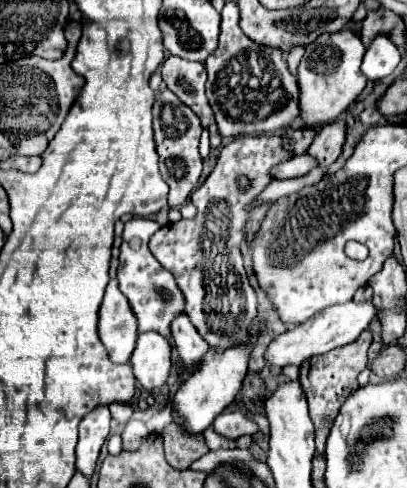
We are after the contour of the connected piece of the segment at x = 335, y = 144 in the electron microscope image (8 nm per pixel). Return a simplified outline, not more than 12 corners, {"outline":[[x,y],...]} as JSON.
{"outline":[[346,122],[316,134],[308,154],[330,166],[346,142]]}

